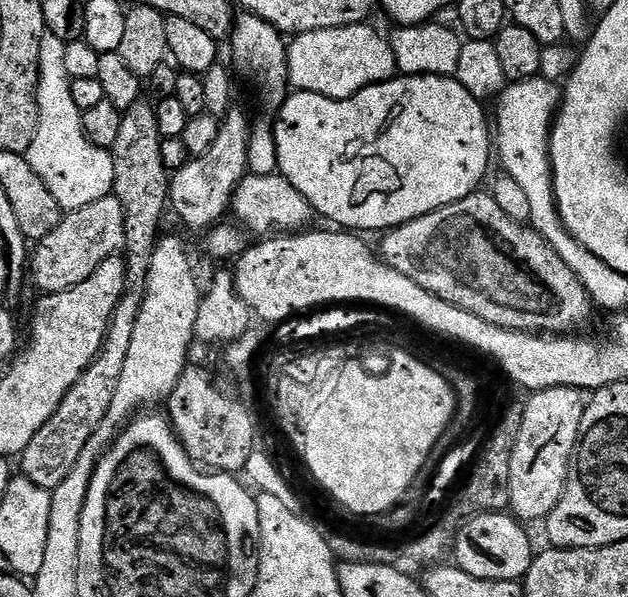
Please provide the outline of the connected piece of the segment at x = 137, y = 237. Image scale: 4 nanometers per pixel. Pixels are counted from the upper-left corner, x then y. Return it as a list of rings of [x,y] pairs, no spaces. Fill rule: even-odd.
[[[141,99],[133,107],[122,112],[120,133],[114,146],[109,150],[113,159],[114,187],[113,195],[122,201],[126,215],[126,243],[124,245],[124,265],[126,267],[127,287],[115,309],[113,319],[107,328],[103,346],[99,354],[89,363],[89,367],[73,383],[69,395],[61,401],[61,407],[53,411],[53,419],[33,435],[29,447],[21,454],[23,461],[22,476],[27,477],[37,487],[55,489],[77,467],[85,443],[97,431],[97,427],[109,415],[109,403],[113,403],[113,394],[121,379],[121,370],[125,368],[125,359],[129,356],[129,342],[133,339],[133,327],[145,299],[147,279],[152,267],[153,254],[161,236],[159,227],[165,207],[170,202],[170,174],[165,169],[163,159],[163,138],[157,125],[155,105]]]

